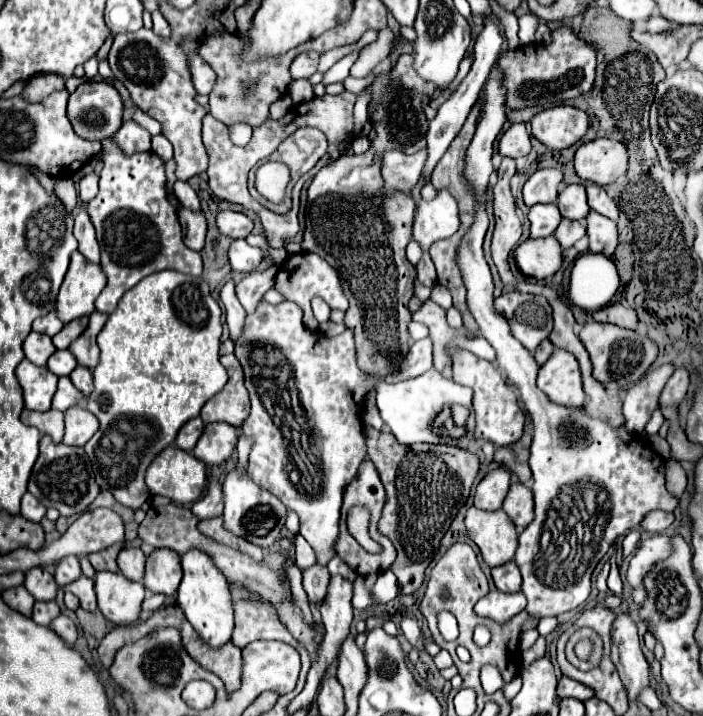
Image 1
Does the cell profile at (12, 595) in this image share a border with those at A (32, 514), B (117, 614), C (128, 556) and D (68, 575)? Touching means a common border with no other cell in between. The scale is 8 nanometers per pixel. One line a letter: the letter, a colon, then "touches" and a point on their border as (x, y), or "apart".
A: apart
B: apart
C: apart
D: apart

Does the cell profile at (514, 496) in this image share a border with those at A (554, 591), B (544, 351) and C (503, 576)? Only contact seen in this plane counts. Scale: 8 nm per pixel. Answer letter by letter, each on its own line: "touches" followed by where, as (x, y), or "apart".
A: touches (533, 511)
B: apart
C: apart

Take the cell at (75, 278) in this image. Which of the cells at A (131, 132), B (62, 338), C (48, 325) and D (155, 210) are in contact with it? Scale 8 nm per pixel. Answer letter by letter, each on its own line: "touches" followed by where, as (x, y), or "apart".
A: apart
B: touches (76, 318)
C: touches (58, 317)
D: touches (103, 288)

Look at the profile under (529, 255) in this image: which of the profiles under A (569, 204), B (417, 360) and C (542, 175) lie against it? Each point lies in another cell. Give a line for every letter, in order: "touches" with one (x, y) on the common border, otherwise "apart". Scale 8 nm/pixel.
A: apart
B: apart
C: apart

